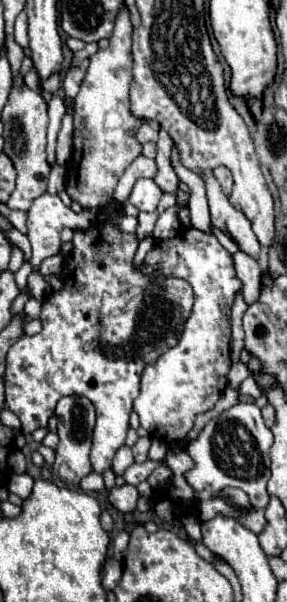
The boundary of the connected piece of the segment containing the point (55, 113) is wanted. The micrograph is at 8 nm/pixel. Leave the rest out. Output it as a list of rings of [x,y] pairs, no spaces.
[[[55,95],[49,101],[49,131],[47,131],[47,161],[51,167],[57,165],[55,161],[55,141],[57,141],[57,133],[61,129],[61,119],[65,115],[65,103]]]

